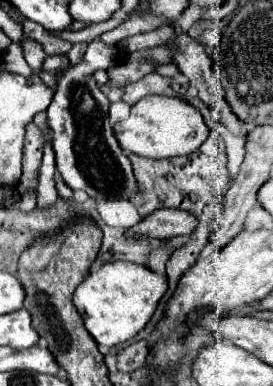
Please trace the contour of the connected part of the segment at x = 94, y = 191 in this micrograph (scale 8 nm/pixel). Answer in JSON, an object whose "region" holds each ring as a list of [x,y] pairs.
{"region":[[[94,39],[88,45],[82,63],[64,69],[62,77],[58,79],[54,99],[46,109],[60,177],[70,189],[84,191],[92,199],[132,199],[136,193],[140,193],[138,181],[132,173],[132,163],[124,155],[110,125],[110,101],[96,87],[94,79],[90,79],[96,69],[110,69],[116,61],[116,55],[118,51],[114,47]]]}

